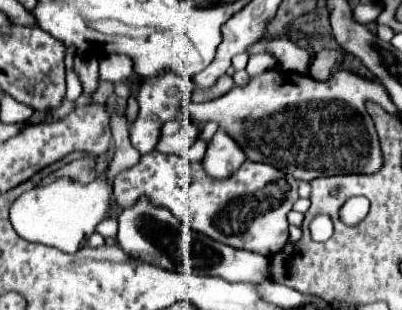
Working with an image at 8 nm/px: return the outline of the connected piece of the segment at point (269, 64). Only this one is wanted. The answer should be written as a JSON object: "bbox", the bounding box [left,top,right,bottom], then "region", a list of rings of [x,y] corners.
{"bbox":[246,55,276,77],"region":[[[250,55],[248,59],[248,65],[246,65],[246,71],[250,77],[256,77],[268,69],[274,69],[276,67],[276,59],[272,55]]]}

